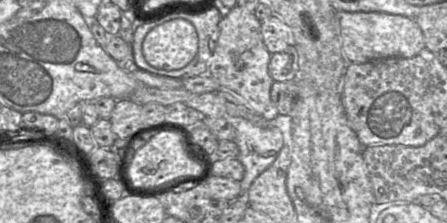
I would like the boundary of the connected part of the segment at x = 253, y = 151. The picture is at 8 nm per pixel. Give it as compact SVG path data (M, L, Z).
M226 117L235 128L234 141L239 148L239 160L245 172L240 185L242 194L247 192L253 181L277 158L285 145L285 138L278 128L258 127L242 117Z

